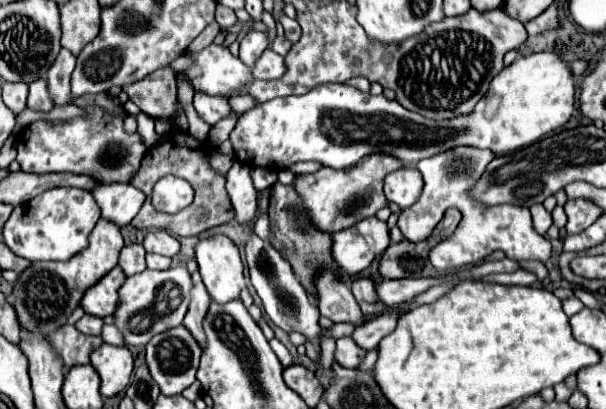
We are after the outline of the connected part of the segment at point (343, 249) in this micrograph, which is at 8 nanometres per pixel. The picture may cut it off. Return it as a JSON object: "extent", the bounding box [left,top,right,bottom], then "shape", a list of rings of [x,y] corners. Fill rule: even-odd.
{"extent":[332,217,390,277],"shape":[[[376,217],[364,219],[350,229],[332,235],[332,259],[342,275],[354,277],[364,271],[376,255],[382,255],[390,245],[388,227]]]}

